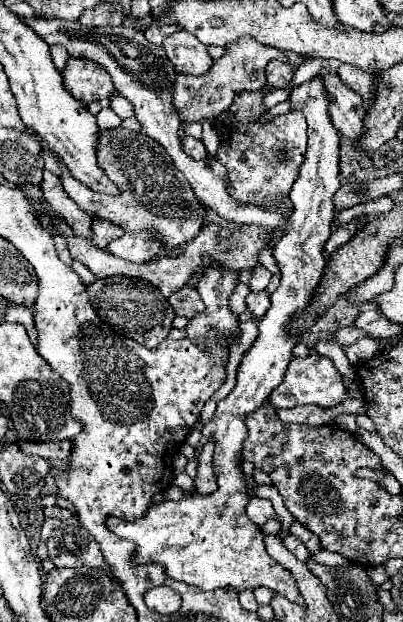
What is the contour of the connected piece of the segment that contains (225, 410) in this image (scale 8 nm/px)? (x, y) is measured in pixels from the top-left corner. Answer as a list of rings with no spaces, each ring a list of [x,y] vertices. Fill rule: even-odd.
[[[321,76],[311,78],[309,82],[303,82],[301,86],[291,90],[289,96],[289,104],[291,110],[303,112],[303,116],[307,118],[307,152],[305,152],[305,162],[301,164],[299,170],[299,178],[293,182],[293,188],[289,192],[289,198],[293,202],[293,210],[289,214],[289,230],[283,234],[283,238],[275,244],[273,248],[273,256],[279,264],[281,270],[281,284],[279,288],[271,294],[271,308],[267,310],[267,314],[261,318],[259,322],[259,336],[253,342],[253,346],[243,354],[243,360],[237,368],[237,386],[231,390],[231,394],[219,402],[217,412],[213,416],[213,420],[203,426],[203,432],[207,432],[209,436],[215,438],[214,449],[214,468],[217,474],[217,492],[207,494],[207,496],[199,496],[199,494],[191,494],[191,496],[183,496],[181,500],[163,500],[159,504],[149,506],[149,510],[137,518],[137,520],[121,520],[115,516],[107,516],[105,526],[115,532],[119,538],[127,538],[135,544],[135,554],[133,554],[133,564],[163,564],[165,566],[165,574],[173,580],[181,580],[189,586],[201,588],[201,590],[215,590],[215,588],[237,588],[237,590],[253,590],[257,586],[267,586],[273,592],[283,594],[285,598],[289,598],[295,604],[303,604],[303,598],[299,594],[299,588],[291,576],[291,572],[287,568],[283,568],[281,564],[277,564],[267,552],[265,552],[265,544],[263,544],[263,534],[257,526],[251,524],[249,516],[245,514],[245,506],[249,502],[247,496],[247,488],[243,482],[243,474],[239,468],[241,462],[241,448],[243,448],[243,440],[247,438],[247,426],[245,426],[245,418],[249,412],[257,410],[263,400],[271,394],[271,390],[275,386],[281,384],[287,366],[293,358],[293,346],[297,344],[299,336],[289,332],[289,320],[293,320],[293,316],[297,316],[297,312],[303,312],[309,304],[311,298],[315,294],[315,288],[325,272],[325,256],[323,256],[323,246],[331,236],[331,222],[335,216],[335,206],[333,206],[333,194],[341,188],[339,182],[339,132],[335,130],[331,116],[329,116],[329,96],[325,96],[325,82],[321,80]]]

